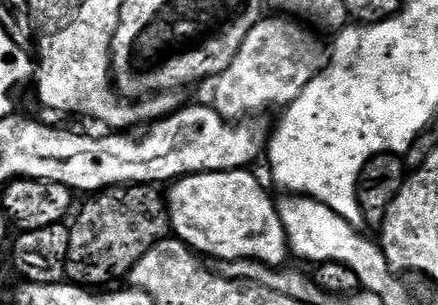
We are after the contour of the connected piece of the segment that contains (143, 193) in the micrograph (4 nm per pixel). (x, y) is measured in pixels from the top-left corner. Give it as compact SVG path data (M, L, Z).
M151 184L113 186L88 197L83 207L78 207L74 215L75 223L70 223L69 250L66 281L77 286L103 288L106 282L126 279L132 268L161 240L172 233L171 217L167 211L167 199L158 194Z

